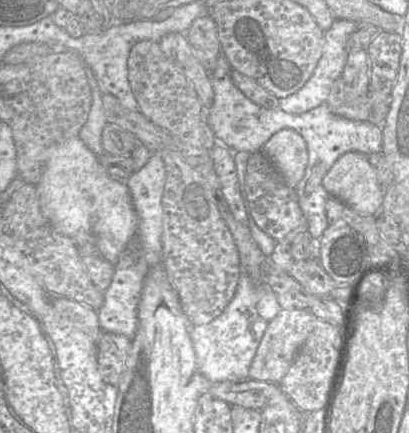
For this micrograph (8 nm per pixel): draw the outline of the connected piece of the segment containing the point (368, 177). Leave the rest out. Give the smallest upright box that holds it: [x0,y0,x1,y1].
[322,151,384,215]

